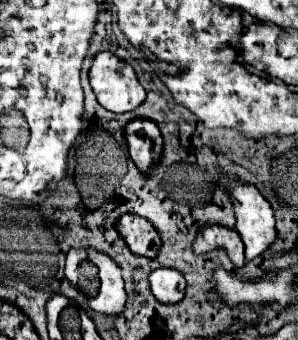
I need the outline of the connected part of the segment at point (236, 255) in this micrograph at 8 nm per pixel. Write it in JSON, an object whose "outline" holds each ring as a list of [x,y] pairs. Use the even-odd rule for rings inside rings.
{"outline":[[[208,223],[202,225],[196,239],[194,239],[194,253],[206,253],[214,251],[218,247],[224,247],[236,267],[244,265],[244,243],[238,235],[238,231],[228,229],[218,223]]]}

